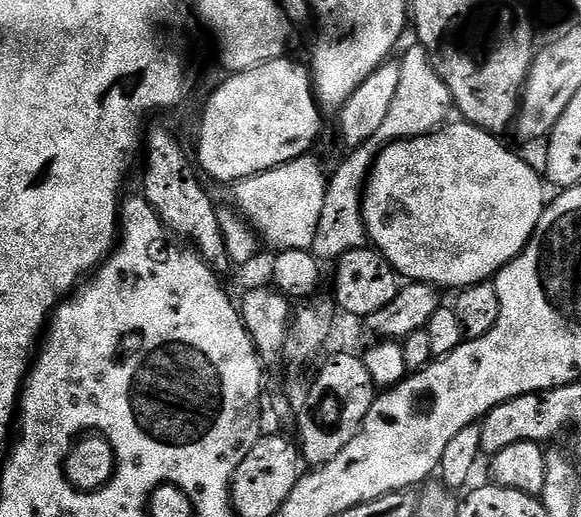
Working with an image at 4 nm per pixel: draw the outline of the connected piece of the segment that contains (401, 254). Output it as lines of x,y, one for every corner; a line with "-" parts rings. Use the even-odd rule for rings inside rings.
466,122
458,123
448,123
446,126
432,131
430,135
400,139
388,144
375,158
375,164
367,175
366,187
363,190
363,220
370,243
395,267
400,277
420,284
433,284
443,290
446,290
446,288
462,290
474,284
479,284
483,280
491,280
498,276
500,270
509,261
516,260
523,253
524,246
530,242
531,235
535,232
537,225
539,225
539,220
543,216
545,207
545,199
543,200
543,184
545,185
545,180
540,173
540,177
535,173
533,165
526,164
517,153
510,152
499,141
502,139
496,133
486,132
485,129

